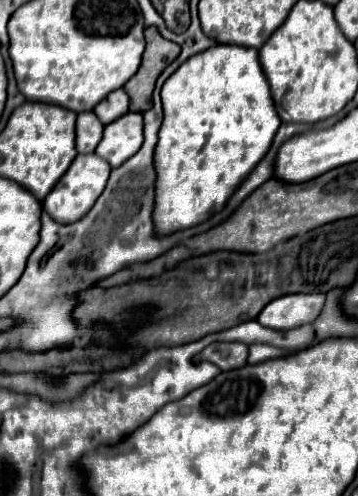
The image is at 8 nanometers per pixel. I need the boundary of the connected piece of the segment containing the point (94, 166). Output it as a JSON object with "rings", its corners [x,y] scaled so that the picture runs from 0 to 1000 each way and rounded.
{"rings":[[[218,310],[201,327],[201,335],[190,339],[190,347],[156,367],[156,375],[140,383],[140,391],[123,399],[117,415],[123,423],[173,452],[196,452],[223,444],[274,403],[274,395],[285,391],[296,363],[307,355],[307,331],[285,327],[285,319],[274,319],[274,310]]]}

